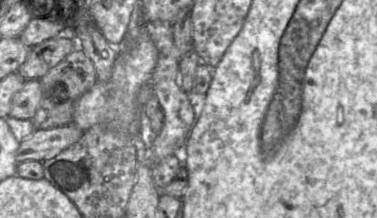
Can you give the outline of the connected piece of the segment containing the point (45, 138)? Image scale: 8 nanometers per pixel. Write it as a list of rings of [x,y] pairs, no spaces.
[[[74,123],[46,130],[35,130],[27,139],[20,142],[16,161],[28,160],[43,162],[55,157],[60,152],[77,142],[84,131]]]

